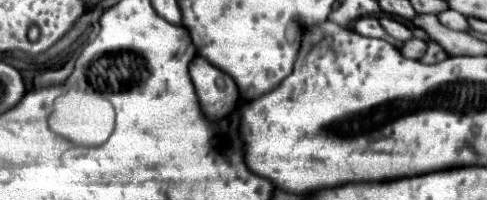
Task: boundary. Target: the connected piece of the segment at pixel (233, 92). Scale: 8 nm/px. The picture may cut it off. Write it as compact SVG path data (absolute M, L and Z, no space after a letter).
M196 56L192 60L190 76L206 116L210 116L212 120L218 120L222 116L228 116L236 108L240 92L232 76L212 66L202 56Z

